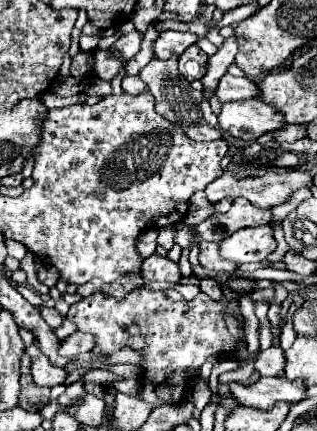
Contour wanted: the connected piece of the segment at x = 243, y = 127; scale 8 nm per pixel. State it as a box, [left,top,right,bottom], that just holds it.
[218,98,284,140]

